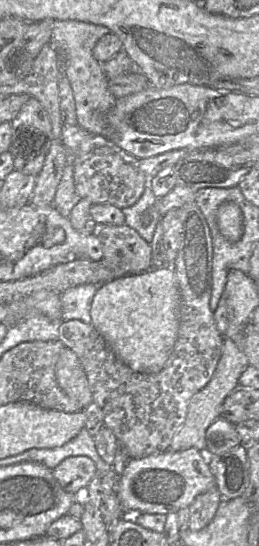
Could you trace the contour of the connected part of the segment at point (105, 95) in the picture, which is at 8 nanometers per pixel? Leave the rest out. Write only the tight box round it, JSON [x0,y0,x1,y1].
[49,19,117,138]

